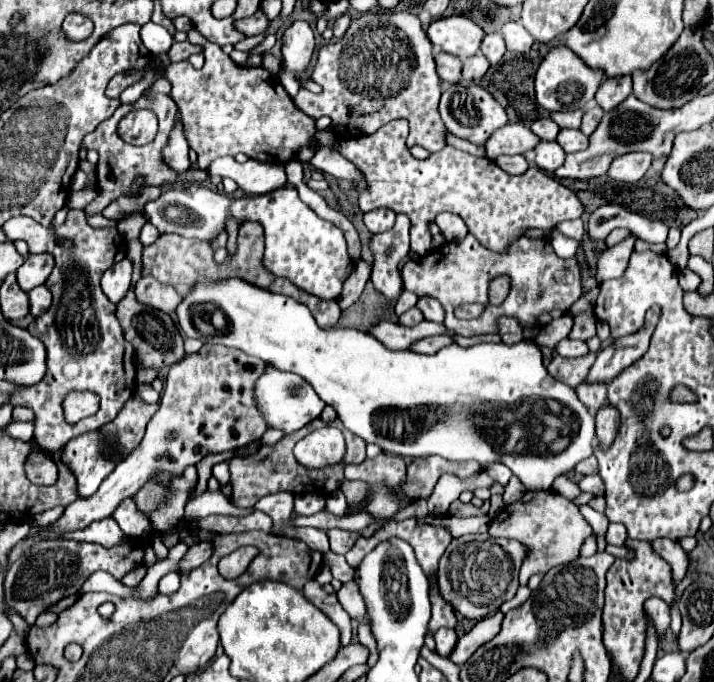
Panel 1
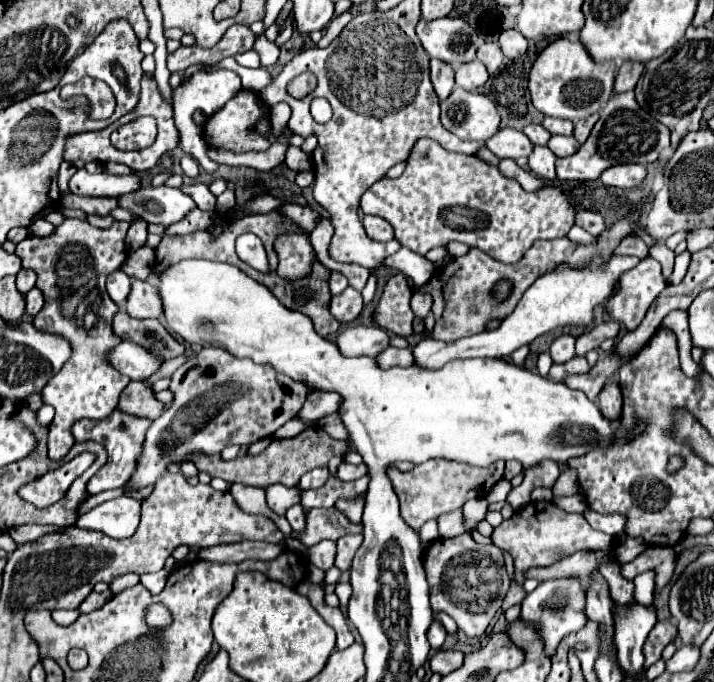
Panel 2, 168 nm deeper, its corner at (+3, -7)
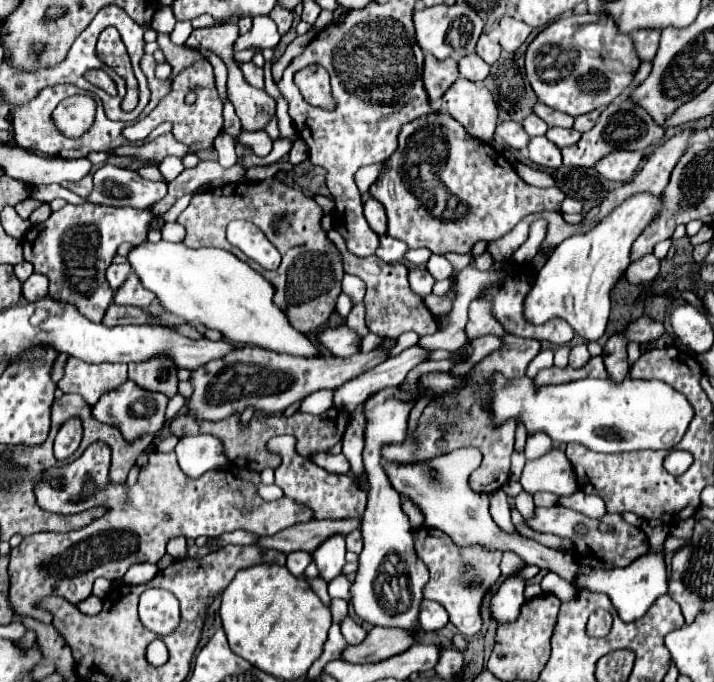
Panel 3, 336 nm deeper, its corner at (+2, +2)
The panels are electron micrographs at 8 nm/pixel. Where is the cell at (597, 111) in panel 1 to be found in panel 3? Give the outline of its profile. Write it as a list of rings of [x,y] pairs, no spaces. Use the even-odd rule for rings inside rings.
[[[595,109],[595,111],[591,111],[591,113],[585,113],[585,115],[581,115],[581,117],[575,117],[575,125],[573,125],[573,129],[581,131],[581,133],[589,131],[589,129],[595,125],[599,113],[601,113],[601,109]]]

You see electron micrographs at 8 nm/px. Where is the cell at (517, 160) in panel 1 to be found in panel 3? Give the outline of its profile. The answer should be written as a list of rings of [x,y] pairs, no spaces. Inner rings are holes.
[[[517,161],[513,167],[515,167],[517,175],[519,175],[525,183],[529,183],[529,185],[535,185],[535,187],[553,187],[553,185],[555,185],[555,179],[553,179],[549,173],[545,173],[545,171],[533,169],[533,167],[529,167],[529,165],[525,165],[525,163],[519,163],[519,161]]]

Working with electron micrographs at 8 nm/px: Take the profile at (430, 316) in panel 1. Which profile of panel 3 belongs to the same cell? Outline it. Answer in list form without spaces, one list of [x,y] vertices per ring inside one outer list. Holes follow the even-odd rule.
[[[411,267],[409,271],[409,283],[413,287],[413,291],[417,291],[417,295],[427,297],[435,285],[433,275],[425,269],[425,267]]]

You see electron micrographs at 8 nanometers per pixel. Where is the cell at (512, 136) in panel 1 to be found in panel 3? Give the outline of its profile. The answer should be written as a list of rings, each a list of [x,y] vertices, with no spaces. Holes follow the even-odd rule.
[[[503,121],[501,125],[497,125],[495,133],[513,149],[523,149],[529,143],[529,135],[525,135],[525,129],[521,127],[521,123],[515,123],[515,121]]]

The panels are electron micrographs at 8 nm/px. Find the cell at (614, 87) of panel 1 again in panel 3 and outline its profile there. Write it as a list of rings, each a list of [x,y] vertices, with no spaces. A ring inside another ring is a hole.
[[[633,31],[631,33],[631,39],[633,39],[633,45],[635,45],[635,51],[637,51],[637,57],[641,63],[645,61],[651,61],[657,53],[657,47],[659,47],[659,31]]]

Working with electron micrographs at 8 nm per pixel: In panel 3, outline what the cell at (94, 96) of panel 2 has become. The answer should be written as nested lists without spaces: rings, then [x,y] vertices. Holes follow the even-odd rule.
[[[93,69],[93,71],[87,71],[87,73],[85,73],[85,79],[87,79],[89,83],[93,83],[95,87],[103,89],[105,93],[109,93],[109,95],[117,95],[117,89],[115,89],[113,79],[109,79],[109,75],[107,75],[103,69]]]

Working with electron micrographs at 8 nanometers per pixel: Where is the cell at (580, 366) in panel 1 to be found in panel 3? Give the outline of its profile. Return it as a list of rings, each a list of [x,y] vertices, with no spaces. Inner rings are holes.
[[[581,343],[581,345],[575,345],[571,349],[571,355],[569,355],[569,367],[583,367],[587,361],[589,361],[589,351],[587,351],[587,345]]]

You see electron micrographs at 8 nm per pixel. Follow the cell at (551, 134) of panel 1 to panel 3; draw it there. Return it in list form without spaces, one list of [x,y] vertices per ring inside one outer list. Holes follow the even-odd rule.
[[[529,115],[525,121],[523,121],[523,127],[527,131],[529,137],[537,137],[537,135],[545,135],[545,131],[549,129],[547,123],[543,119],[539,119],[537,115]]]

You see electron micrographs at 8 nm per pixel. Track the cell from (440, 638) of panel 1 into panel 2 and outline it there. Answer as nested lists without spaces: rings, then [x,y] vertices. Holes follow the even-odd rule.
[[[432,620],[432,626],[428,628],[428,642],[434,650],[438,650],[446,640],[446,630],[438,620]]]

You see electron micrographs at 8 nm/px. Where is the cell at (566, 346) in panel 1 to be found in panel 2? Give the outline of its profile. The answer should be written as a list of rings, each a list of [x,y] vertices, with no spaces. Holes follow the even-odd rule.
[[[556,334],[550,342],[550,356],[554,362],[566,362],[566,360],[572,360],[576,354],[574,354],[574,336],[570,334]]]

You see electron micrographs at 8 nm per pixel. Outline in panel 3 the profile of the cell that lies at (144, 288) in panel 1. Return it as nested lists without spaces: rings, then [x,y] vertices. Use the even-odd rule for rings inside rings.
[[[133,273],[115,291],[117,305],[135,305],[135,307],[147,309],[153,303],[153,299],[155,299],[155,295],[151,291],[147,291],[145,287],[141,287],[141,279],[137,279],[137,275],[133,275]]]

